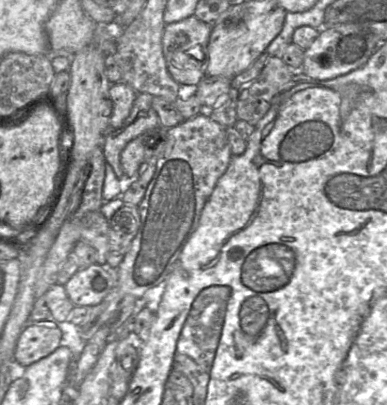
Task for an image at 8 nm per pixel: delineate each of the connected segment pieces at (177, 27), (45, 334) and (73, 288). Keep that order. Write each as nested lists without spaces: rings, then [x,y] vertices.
[[[196,16],[166,24],[162,46],[167,69],[180,85],[195,85],[206,76],[208,49],[204,59],[196,59],[187,51],[195,46],[208,48],[212,26]]]
[[[29,322],[14,350],[14,361],[23,368],[47,357],[59,346],[62,332],[55,322]]]
[[[98,263],[79,269],[64,285],[74,306],[93,307],[116,287],[115,273]]]

